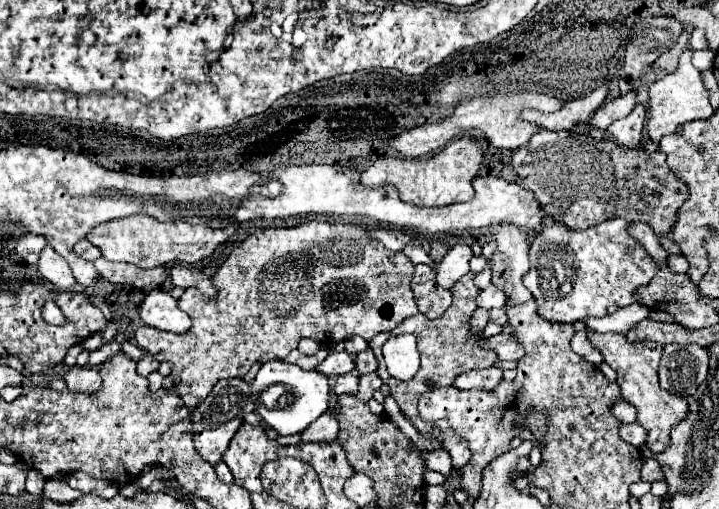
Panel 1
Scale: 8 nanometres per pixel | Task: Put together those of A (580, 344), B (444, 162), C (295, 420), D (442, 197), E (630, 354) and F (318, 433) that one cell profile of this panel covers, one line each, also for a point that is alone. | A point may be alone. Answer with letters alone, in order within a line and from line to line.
A
B D
C
E
F

